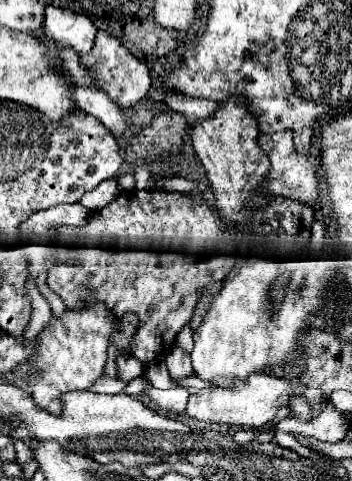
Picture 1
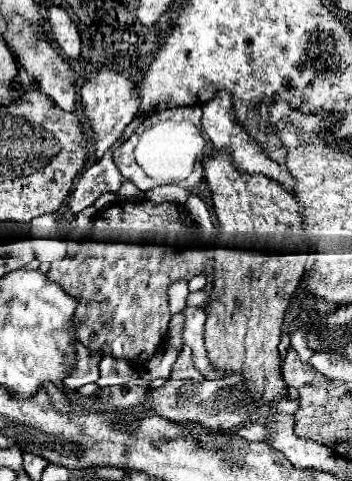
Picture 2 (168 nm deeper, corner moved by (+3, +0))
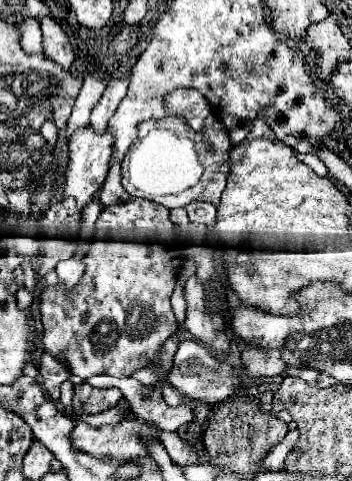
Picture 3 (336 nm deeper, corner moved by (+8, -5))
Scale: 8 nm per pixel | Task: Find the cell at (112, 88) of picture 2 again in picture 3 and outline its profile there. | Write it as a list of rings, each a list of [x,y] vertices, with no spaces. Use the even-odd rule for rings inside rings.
[[[84,125],[80,129],[76,129],[70,137],[70,163],[68,163],[68,171],[66,171],[66,183],[64,183],[64,197],[74,197],[78,207],[82,209],[92,195],[96,193],[96,189],[104,183],[106,173],[108,173],[108,159],[112,155],[112,143],[114,143],[114,135],[108,131],[96,133],[92,129],[92,125]]]

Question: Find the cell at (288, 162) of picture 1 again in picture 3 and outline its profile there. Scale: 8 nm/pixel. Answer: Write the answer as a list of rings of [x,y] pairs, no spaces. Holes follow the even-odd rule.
[[[178,89],[172,91],[166,97],[166,107],[168,107],[168,115],[180,115],[188,119],[188,125],[194,131],[200,131],[204,127],[204,119],[210,113],[208,107],[208,99],[204,99],[204,95],[200,95],[194,89]]]

